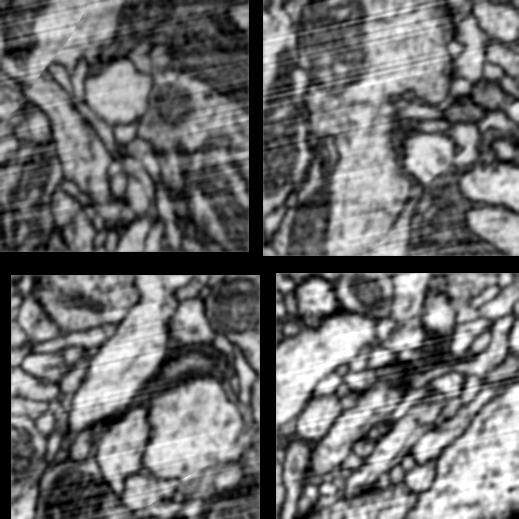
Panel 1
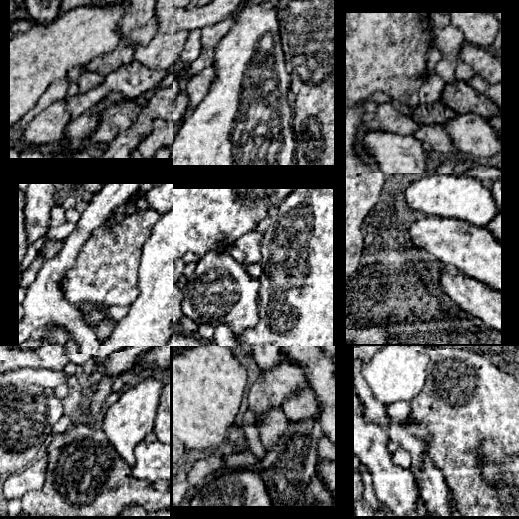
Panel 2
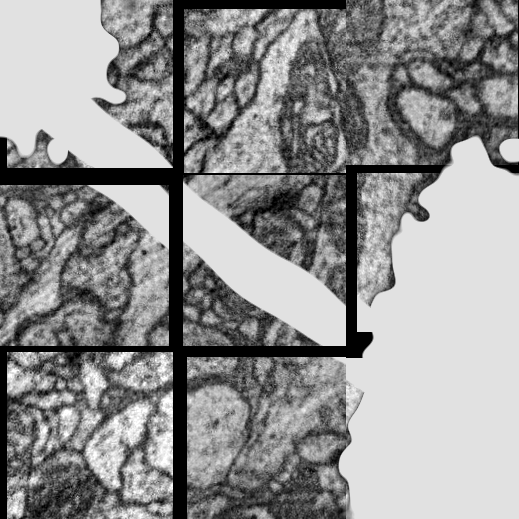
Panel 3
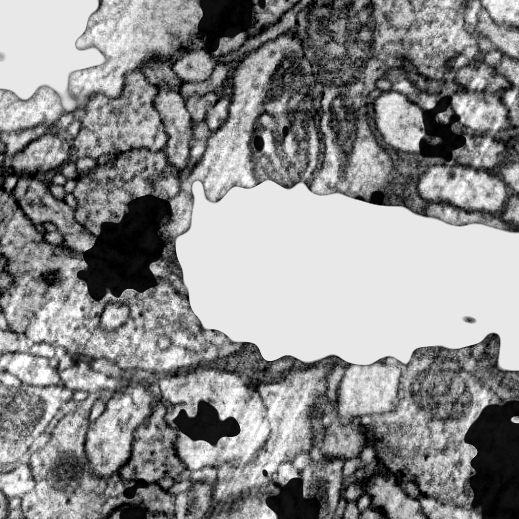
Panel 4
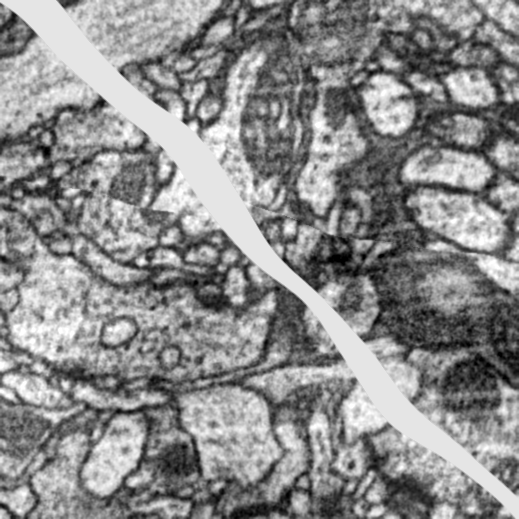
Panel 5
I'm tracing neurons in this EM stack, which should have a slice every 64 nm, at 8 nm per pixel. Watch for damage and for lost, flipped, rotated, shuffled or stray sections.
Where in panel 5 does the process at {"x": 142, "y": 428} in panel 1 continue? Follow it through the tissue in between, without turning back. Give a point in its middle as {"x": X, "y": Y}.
{"x": 117, "y": 456}

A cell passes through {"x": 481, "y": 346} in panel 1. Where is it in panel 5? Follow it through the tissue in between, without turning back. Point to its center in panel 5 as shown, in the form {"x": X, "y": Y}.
{"x": 222, "y": 28}

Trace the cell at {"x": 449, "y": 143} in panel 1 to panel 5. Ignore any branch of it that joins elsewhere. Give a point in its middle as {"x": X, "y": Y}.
{"x": 393, "y": 109}

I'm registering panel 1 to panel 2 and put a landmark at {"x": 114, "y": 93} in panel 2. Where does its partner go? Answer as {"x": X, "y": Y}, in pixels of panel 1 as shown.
{"x": 382, "y": 393}

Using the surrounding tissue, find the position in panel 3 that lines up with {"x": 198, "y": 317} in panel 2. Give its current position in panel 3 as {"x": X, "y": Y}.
{"x": 225, "y": 317}

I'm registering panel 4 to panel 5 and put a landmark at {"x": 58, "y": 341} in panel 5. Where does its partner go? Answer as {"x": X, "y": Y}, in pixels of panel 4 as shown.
{"x": 57, "y": 321}

